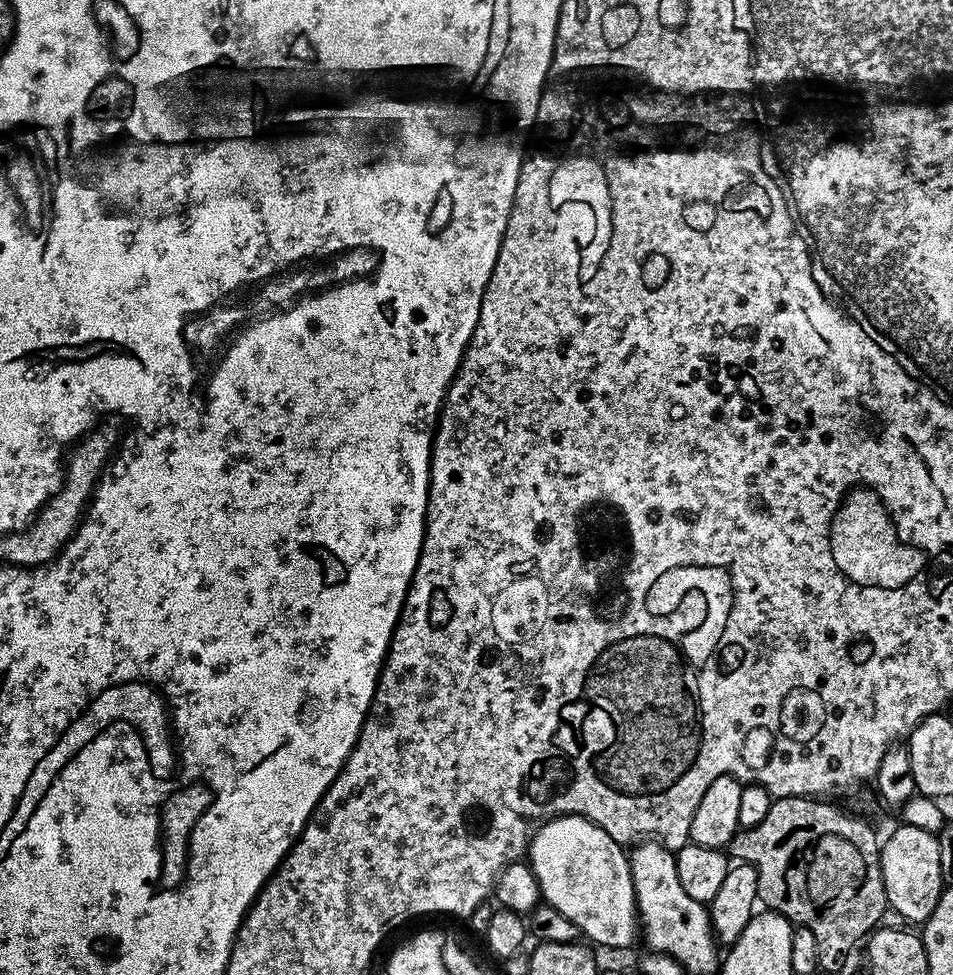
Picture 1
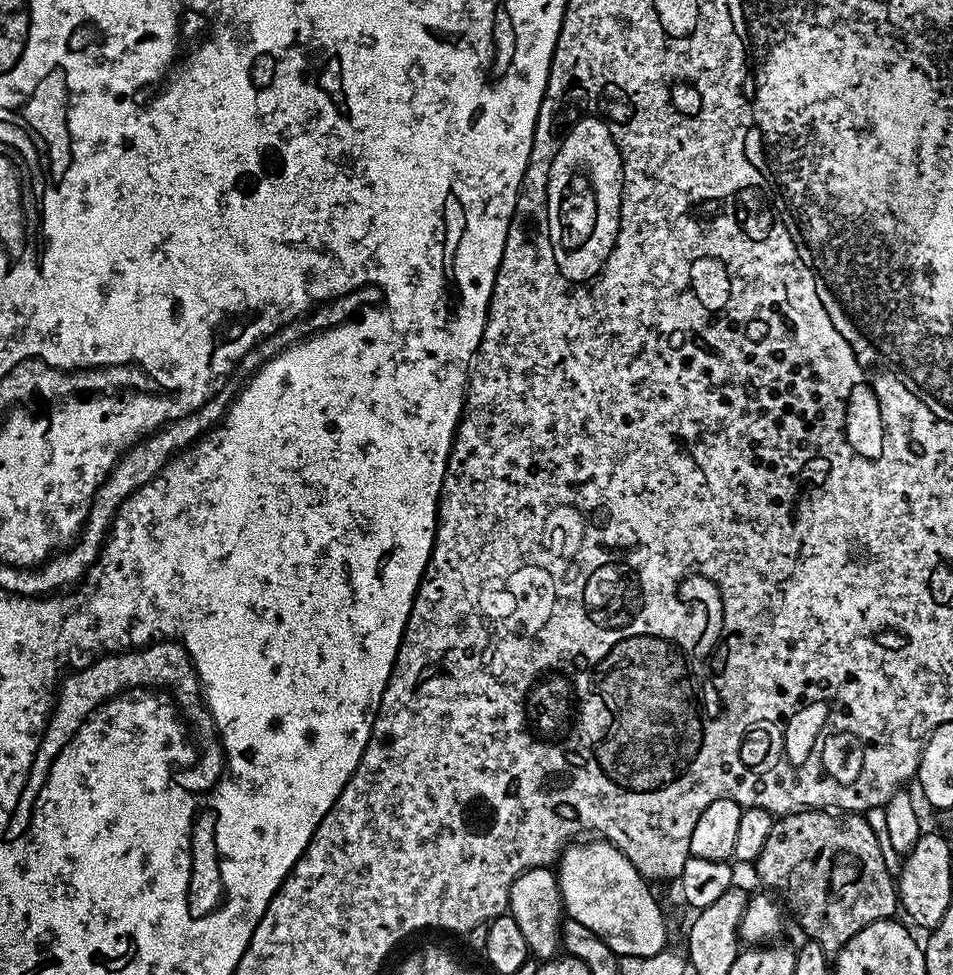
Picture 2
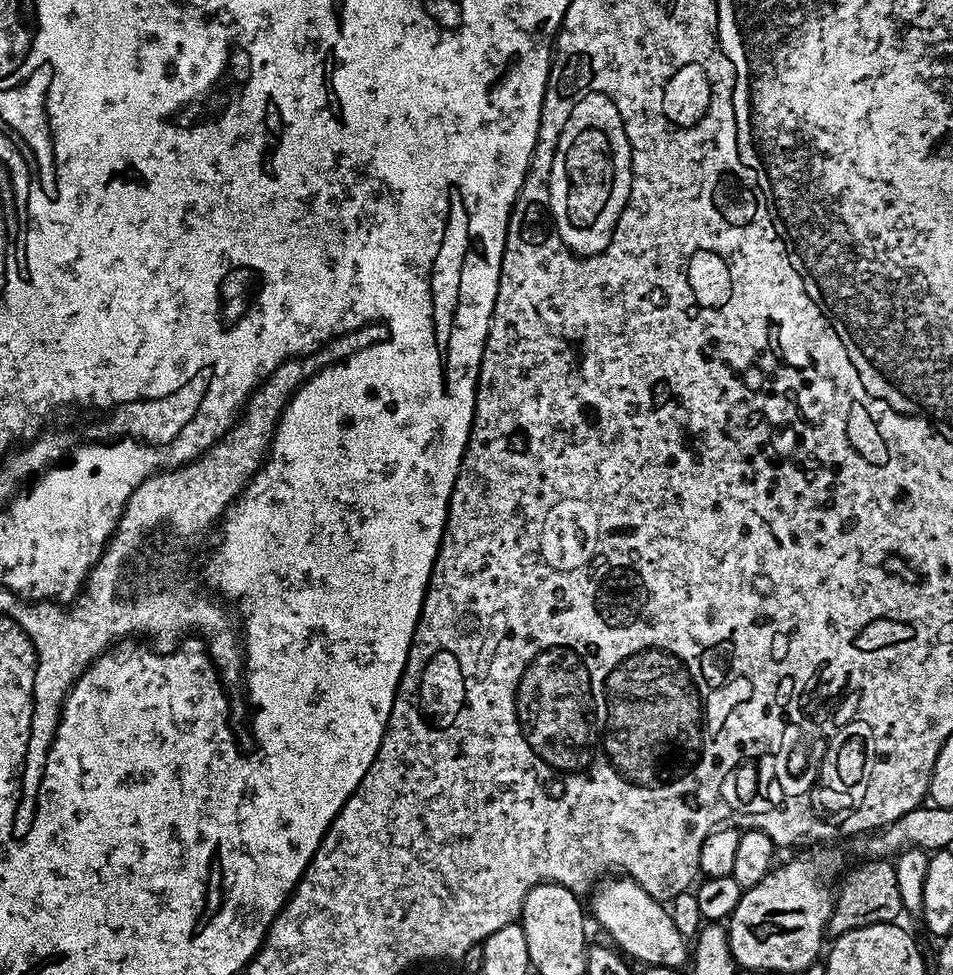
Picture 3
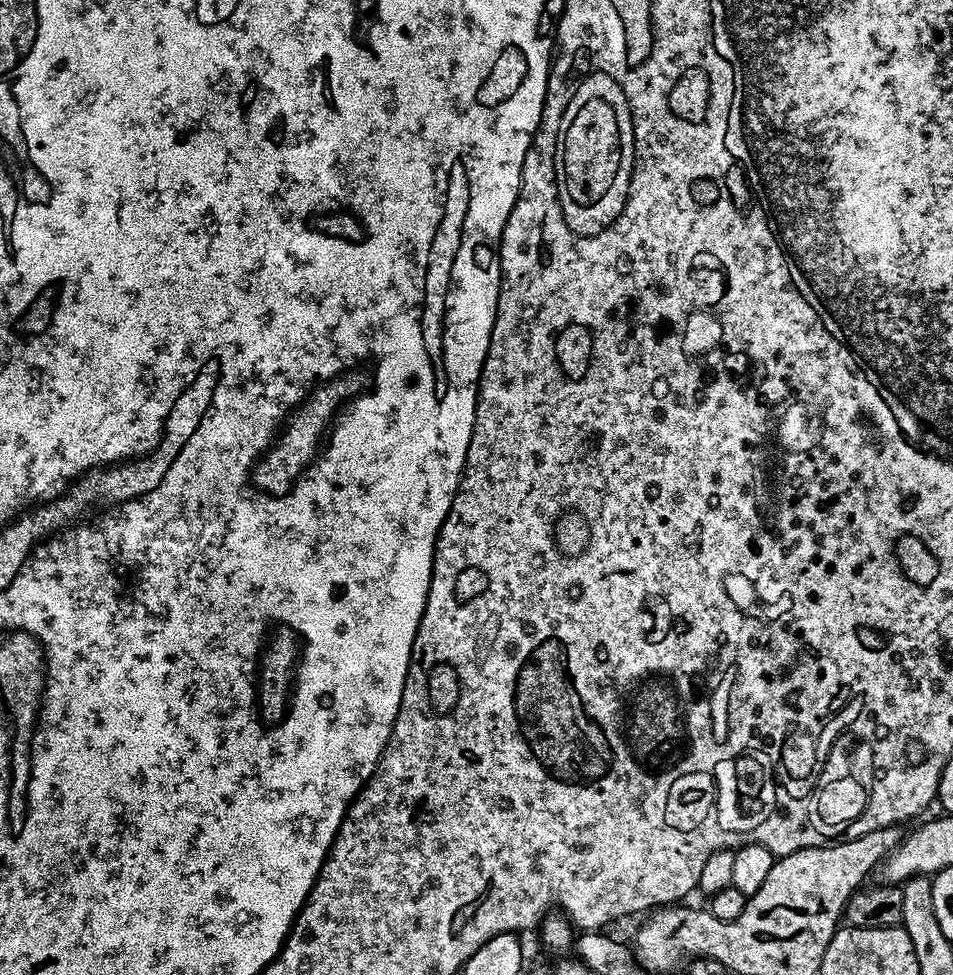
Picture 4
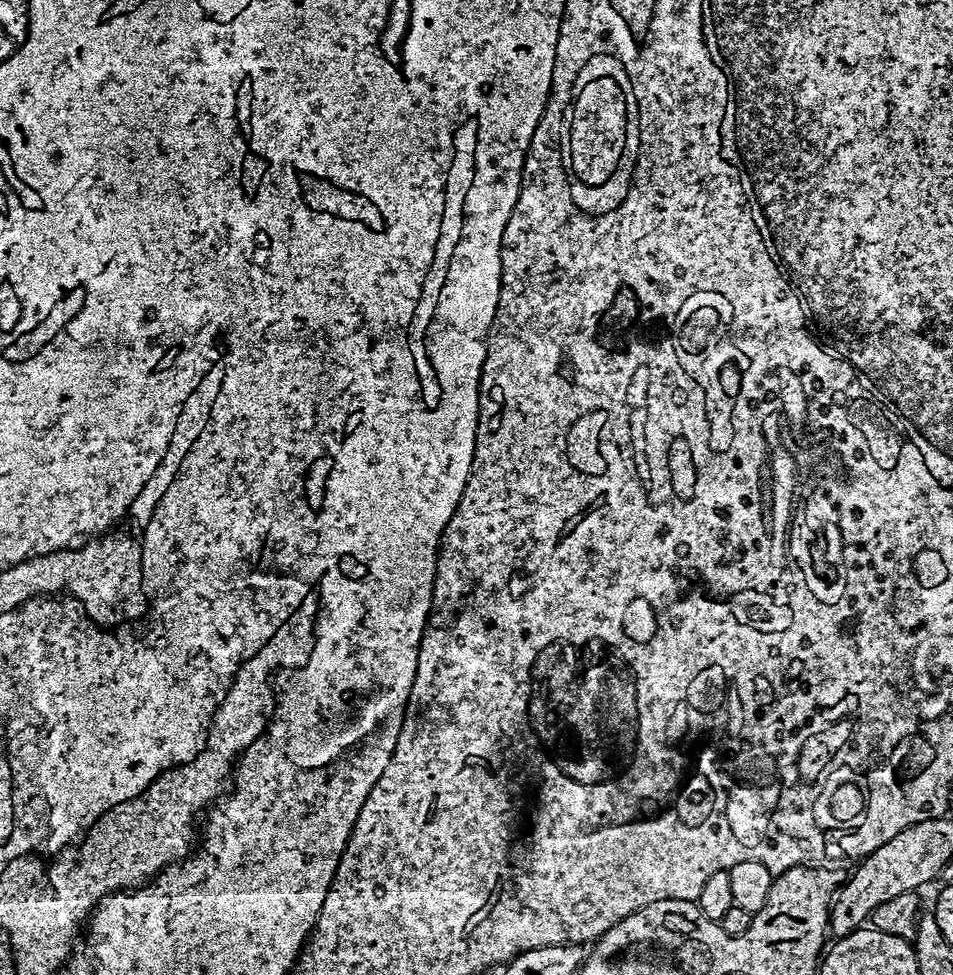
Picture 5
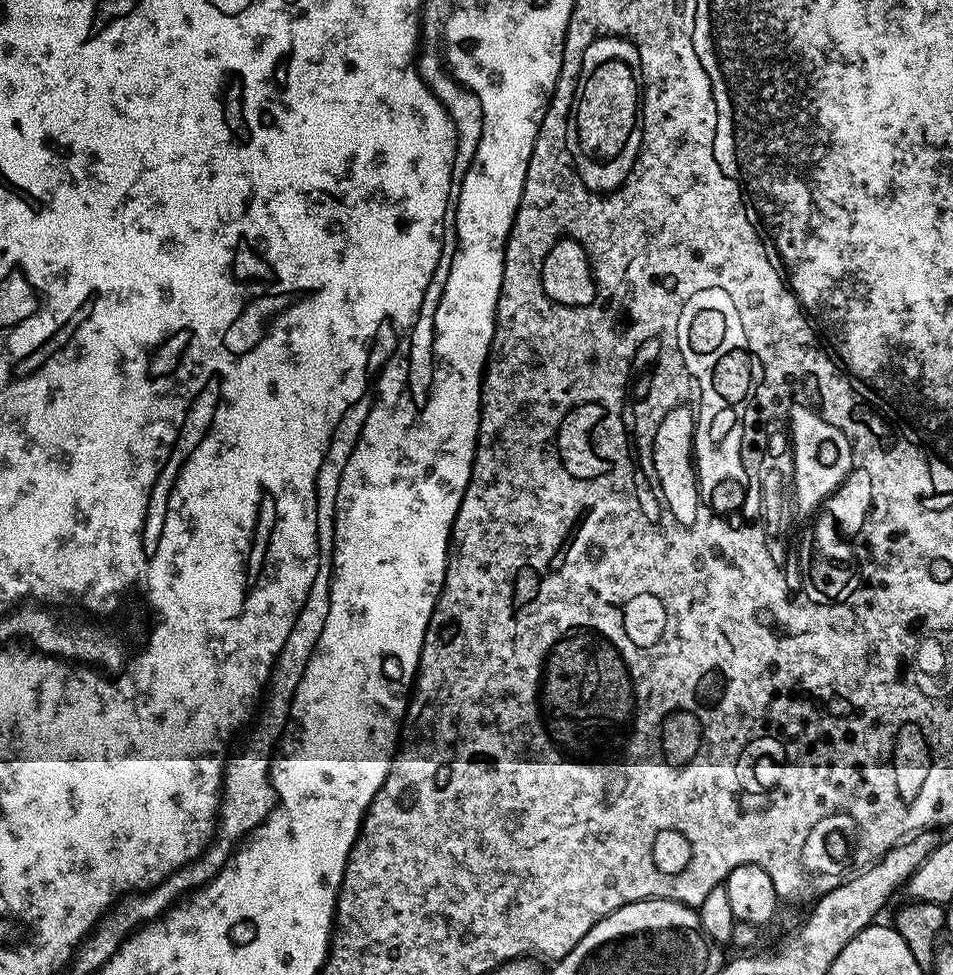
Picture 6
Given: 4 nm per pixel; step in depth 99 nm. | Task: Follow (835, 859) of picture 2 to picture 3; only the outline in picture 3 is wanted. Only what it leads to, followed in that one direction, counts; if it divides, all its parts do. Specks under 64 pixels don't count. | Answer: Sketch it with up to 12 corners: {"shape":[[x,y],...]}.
{"shape":[[849,867],[835,889],[829,933],[901,919],[895,867]]}

